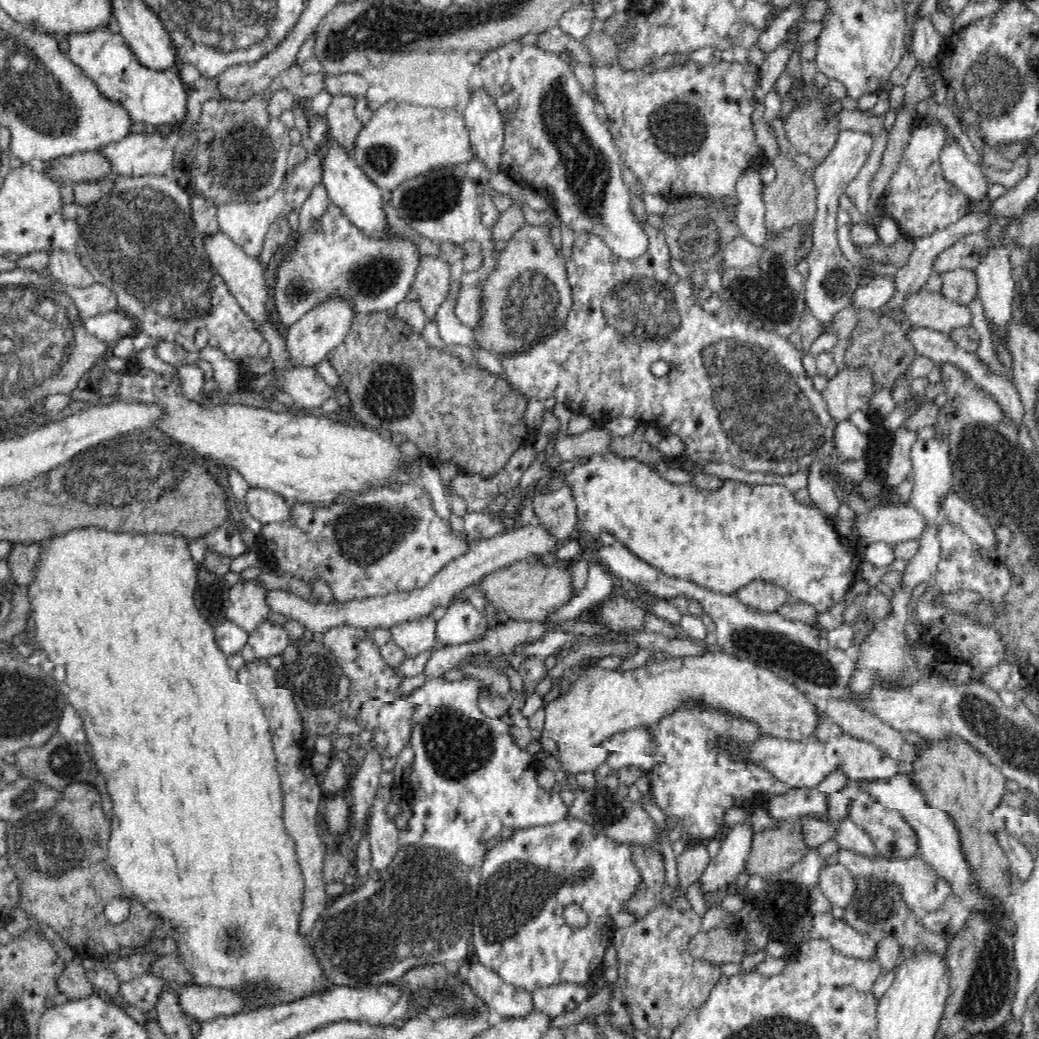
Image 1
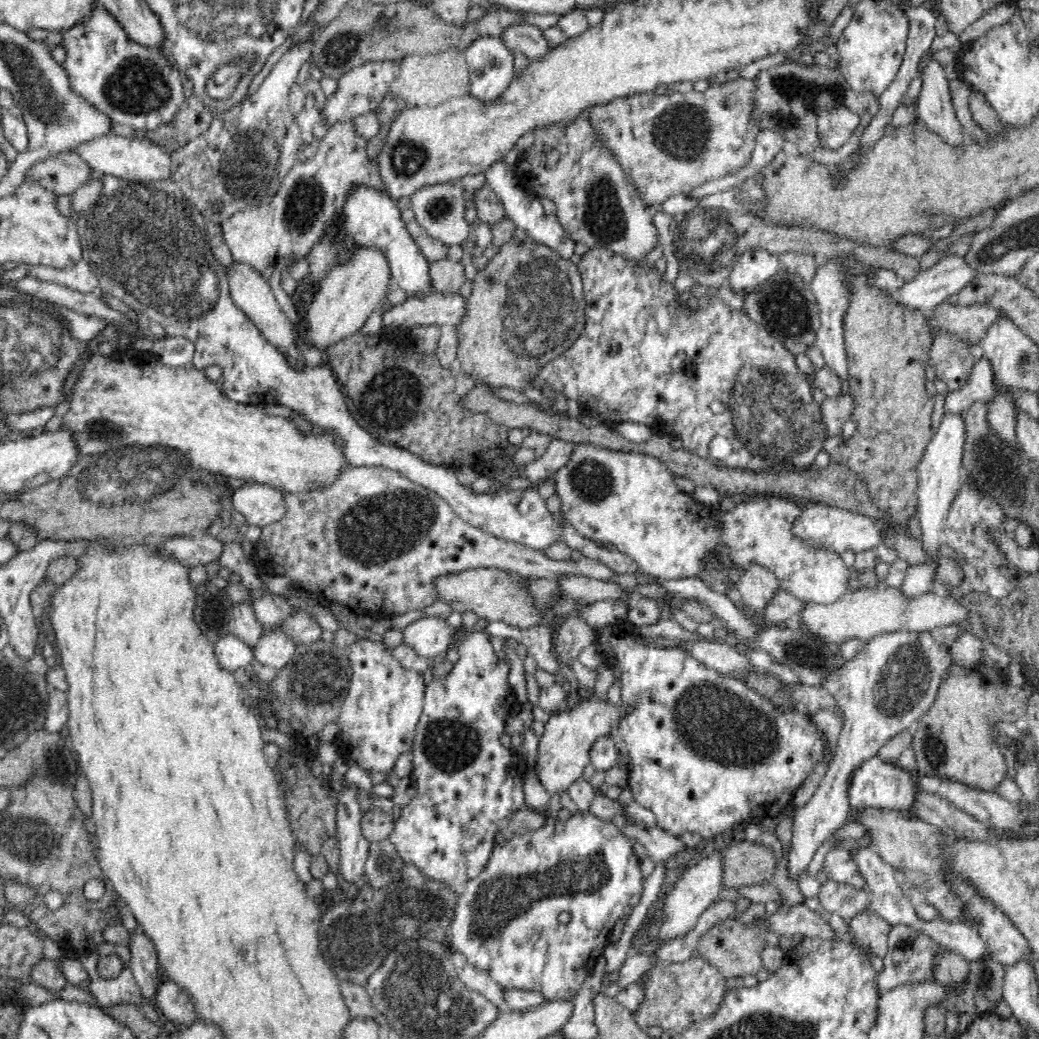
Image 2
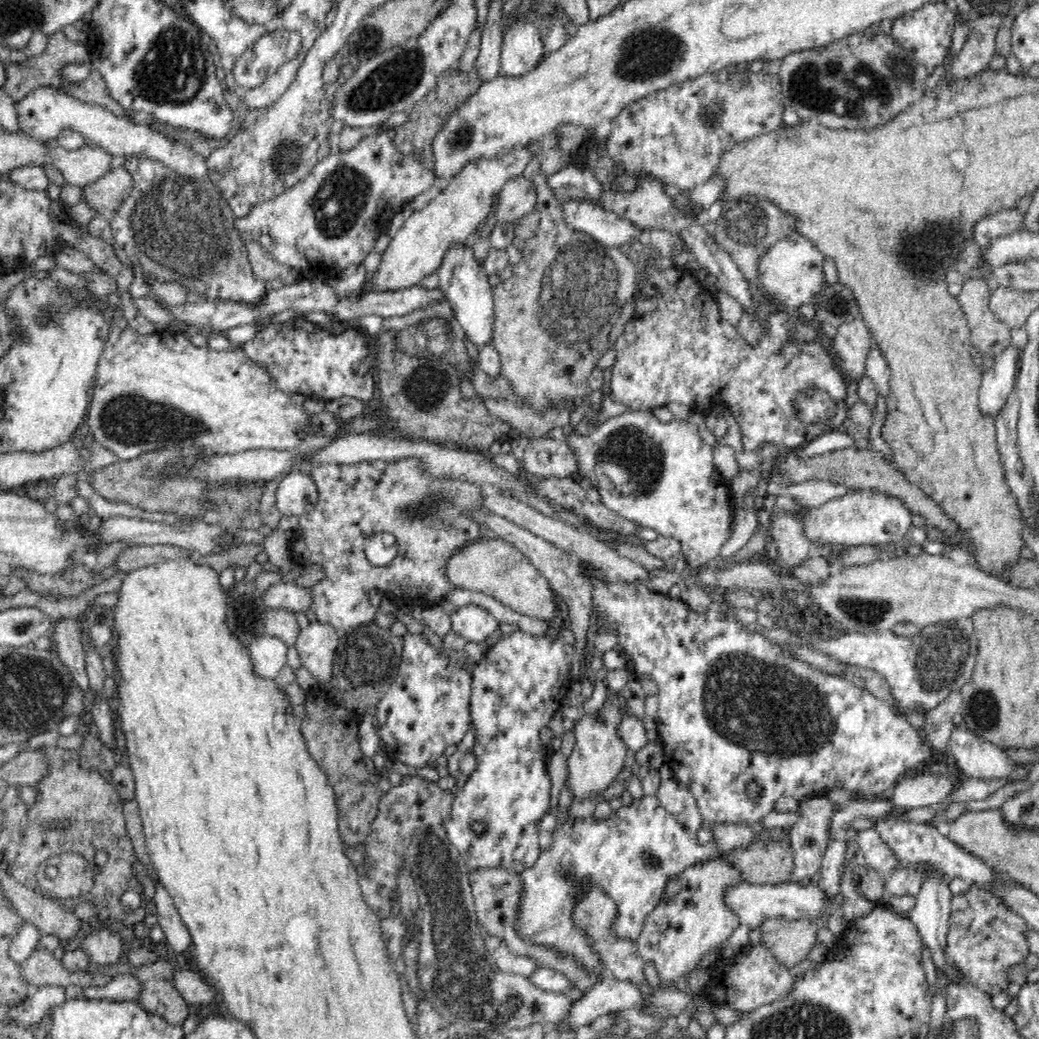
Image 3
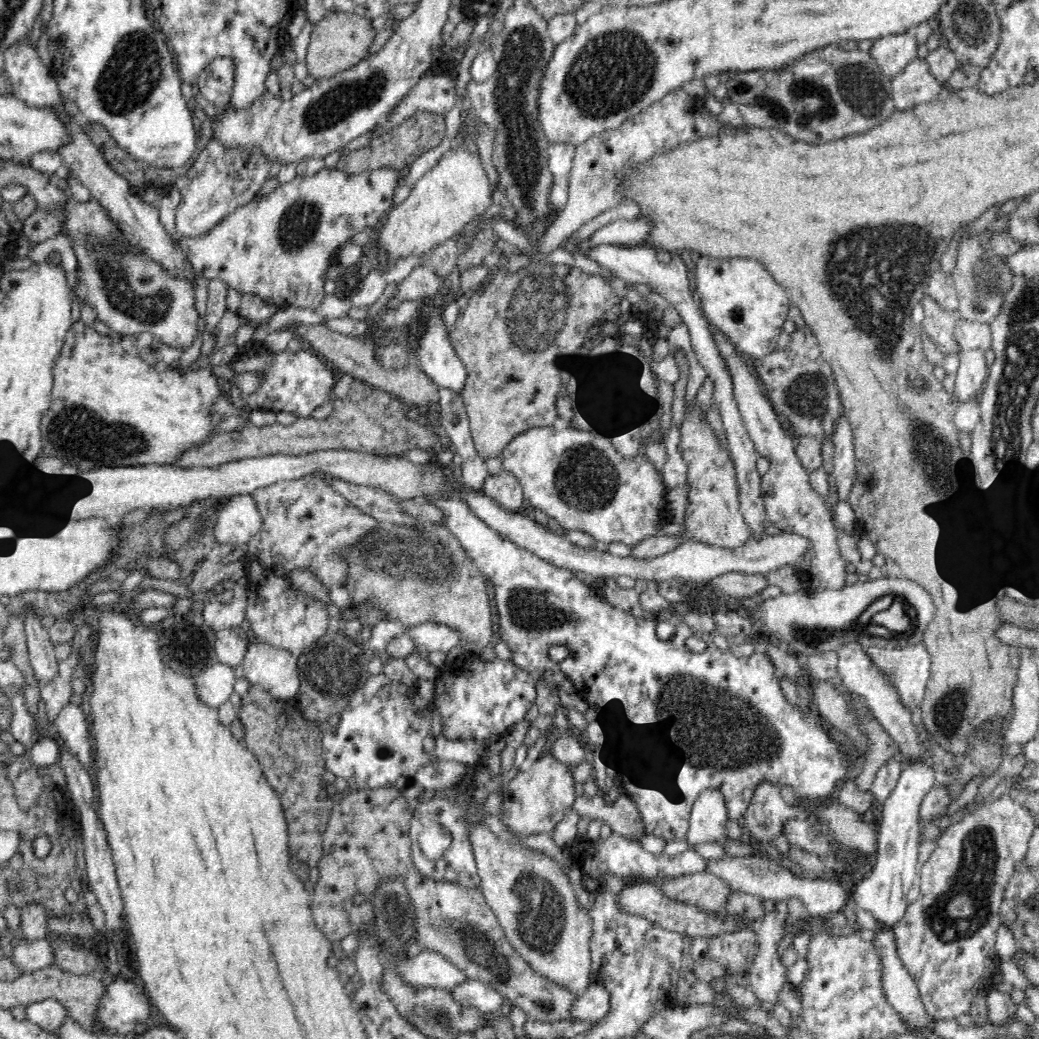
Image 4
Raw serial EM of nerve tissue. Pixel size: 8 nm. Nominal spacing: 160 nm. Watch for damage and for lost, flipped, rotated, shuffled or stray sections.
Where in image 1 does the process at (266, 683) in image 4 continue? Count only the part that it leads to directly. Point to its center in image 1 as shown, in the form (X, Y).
(267, 641)

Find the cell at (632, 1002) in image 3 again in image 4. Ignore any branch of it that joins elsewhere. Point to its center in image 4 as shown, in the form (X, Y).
(594, 1003)

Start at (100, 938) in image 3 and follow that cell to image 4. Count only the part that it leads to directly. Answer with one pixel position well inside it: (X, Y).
(29, 957)

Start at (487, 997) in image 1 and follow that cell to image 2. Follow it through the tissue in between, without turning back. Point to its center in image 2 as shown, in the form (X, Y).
(478, 980)

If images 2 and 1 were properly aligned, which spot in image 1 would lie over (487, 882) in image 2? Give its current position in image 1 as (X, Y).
(495, 883)

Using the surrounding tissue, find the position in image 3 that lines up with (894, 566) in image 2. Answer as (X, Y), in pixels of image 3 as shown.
(937, 544)

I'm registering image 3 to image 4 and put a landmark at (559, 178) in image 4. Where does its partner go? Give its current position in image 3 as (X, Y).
(598, 160)

